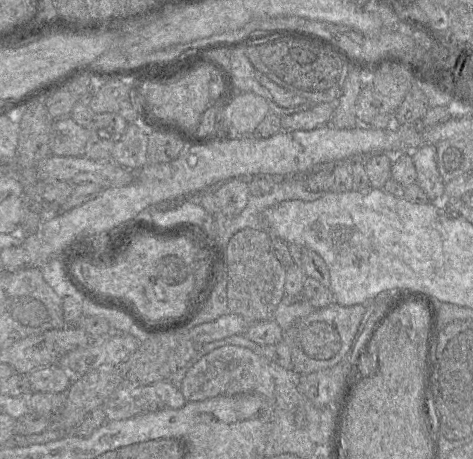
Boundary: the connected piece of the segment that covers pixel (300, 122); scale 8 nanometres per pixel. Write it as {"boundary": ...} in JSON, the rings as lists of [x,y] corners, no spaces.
{"boundary":[[[320,103],[311,109],[281,117],[283,131],[310,131],[329,124],[334,113],[334,104]]]}

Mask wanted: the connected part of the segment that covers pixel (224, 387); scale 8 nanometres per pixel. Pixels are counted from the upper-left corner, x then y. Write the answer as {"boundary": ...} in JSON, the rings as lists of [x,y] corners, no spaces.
{"boundary":[[[225,345],[206,354],[187,372],[180,391],[187,402],[257,393],[268,401],[268,406],[274,411],[275,383],[269,372],[269,363],[260,354],[246,347]]]}

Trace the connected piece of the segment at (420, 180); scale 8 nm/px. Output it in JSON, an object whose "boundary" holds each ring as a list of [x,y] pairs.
{"boundary":[[[423,145],[413,151],[412,160],[417,173],[416,184],[425,192],[430,202],[444,194],[443,182],[436,163],[436,145]]]}

